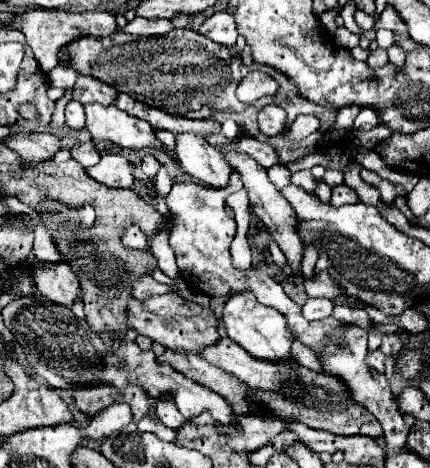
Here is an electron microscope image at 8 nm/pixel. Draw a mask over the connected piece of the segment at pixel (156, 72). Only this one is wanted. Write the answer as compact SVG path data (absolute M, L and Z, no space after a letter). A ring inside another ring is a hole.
M173 29L161 37L137 37L121 31L115 37L105 37L105 39L97 39L91 35L81 37L79 41L71 41L71 65L81 75L97 77L99 81L113 85L117 91L127 93L133 99L149 103L171 115L183 115L187 119L211 119L219 123L223 123L225 119L233 119L253 139L273 145L283 165L299 161L301 157L319 151L323 135L327 135L327 131L335 125L337 119L337 111L329 111L321 105L303 99L297 93L297 87L287 79L287 75L279 73L277 69L271 69L271 77L275 77L281 85L281 91L273 101L279 105L303 101L303 113L311 113L319 117L321 129L317 129L313 135L309 135L303 141L289 141L283 135L263 137L263 133L259 133L257 129L259 109L255 109L255 103L253 105L241 103L235 95L239 79L251 71L251 67L241 63L237 45L223 47L191 29Z

